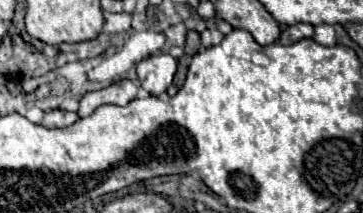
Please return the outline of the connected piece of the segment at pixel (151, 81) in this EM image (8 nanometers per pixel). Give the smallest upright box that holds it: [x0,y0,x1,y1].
[137,53,177,95]

